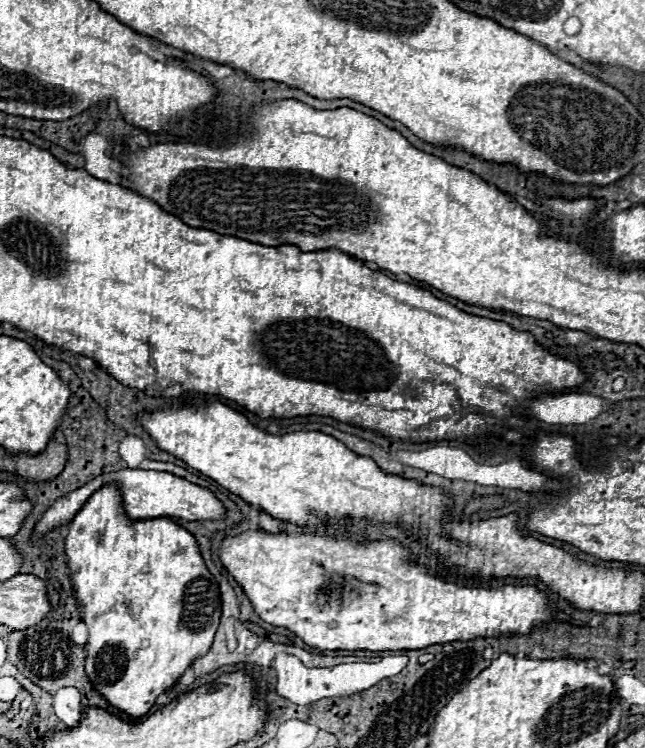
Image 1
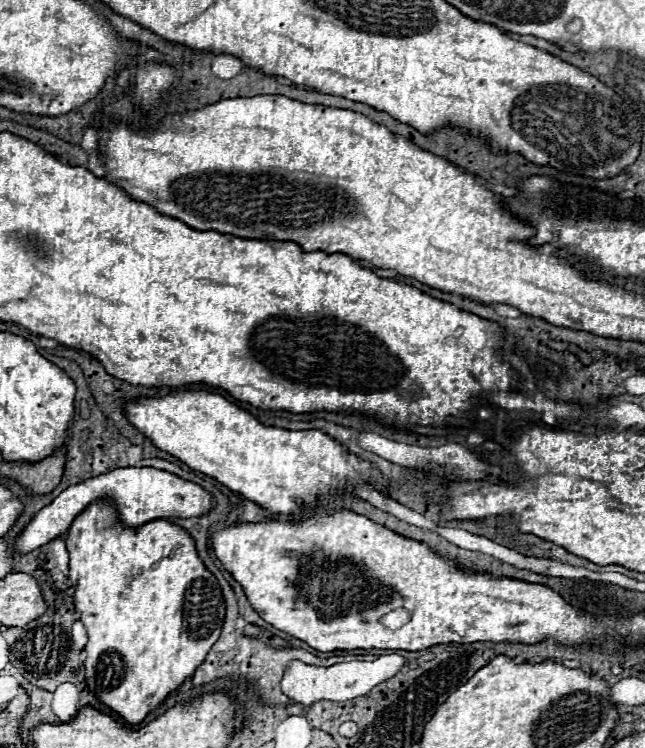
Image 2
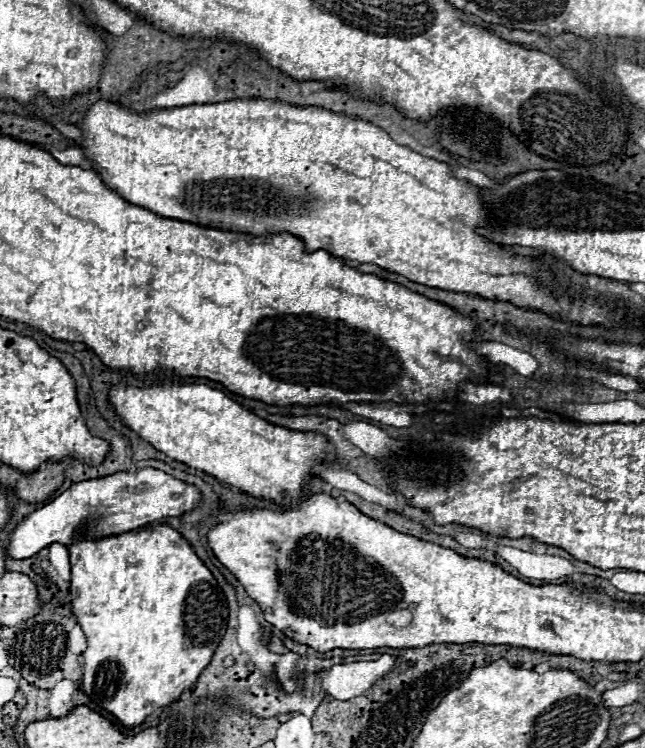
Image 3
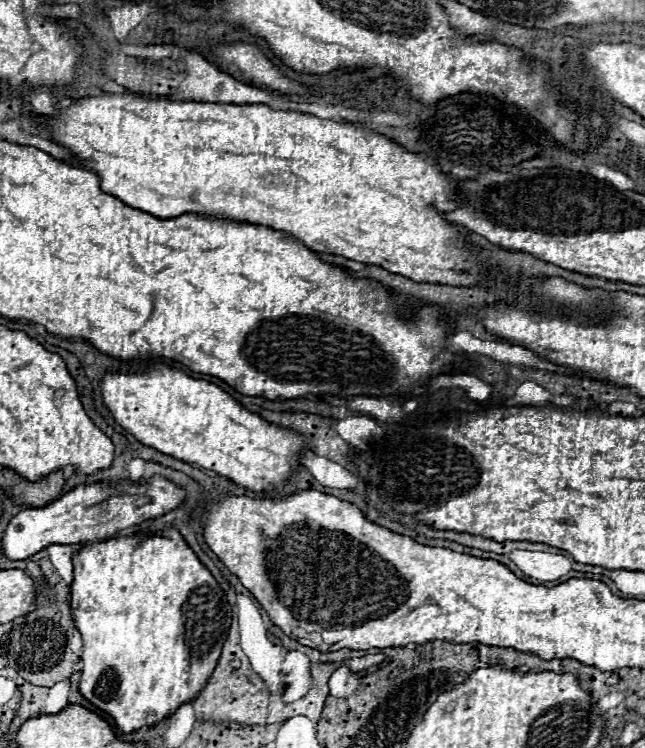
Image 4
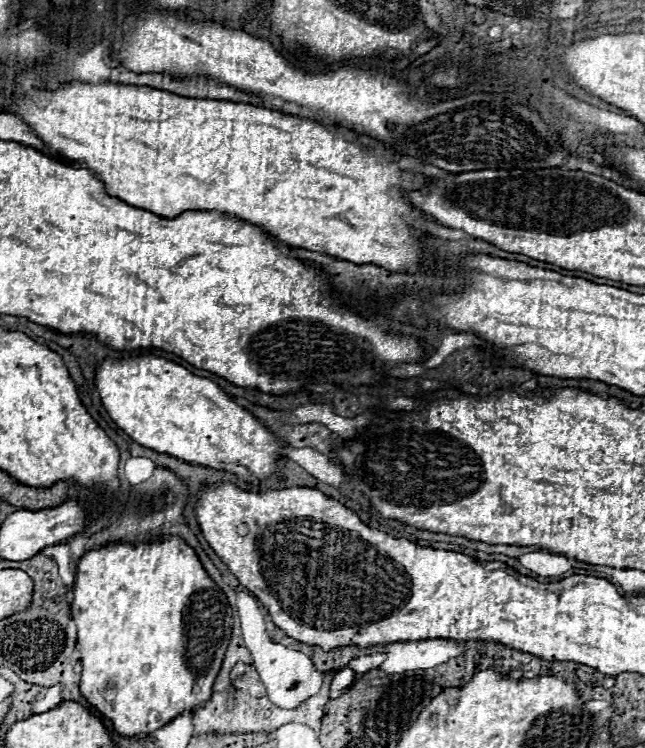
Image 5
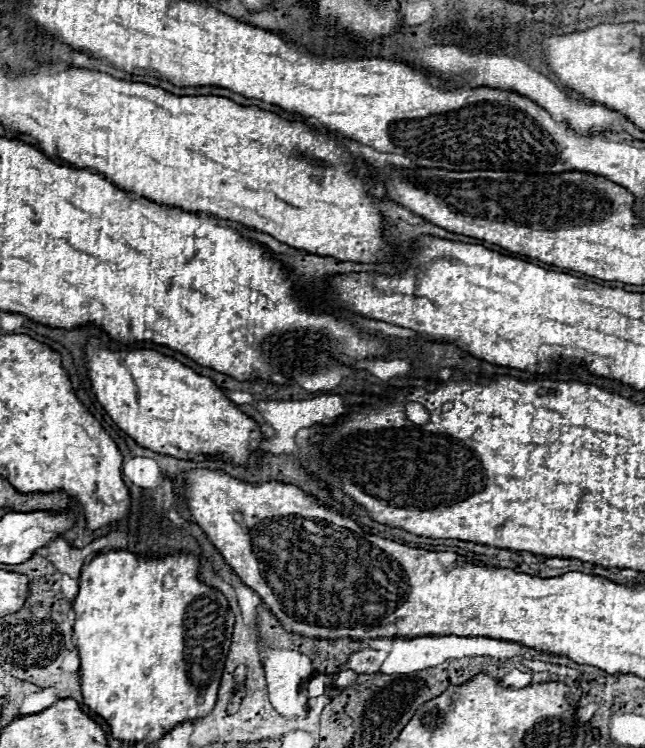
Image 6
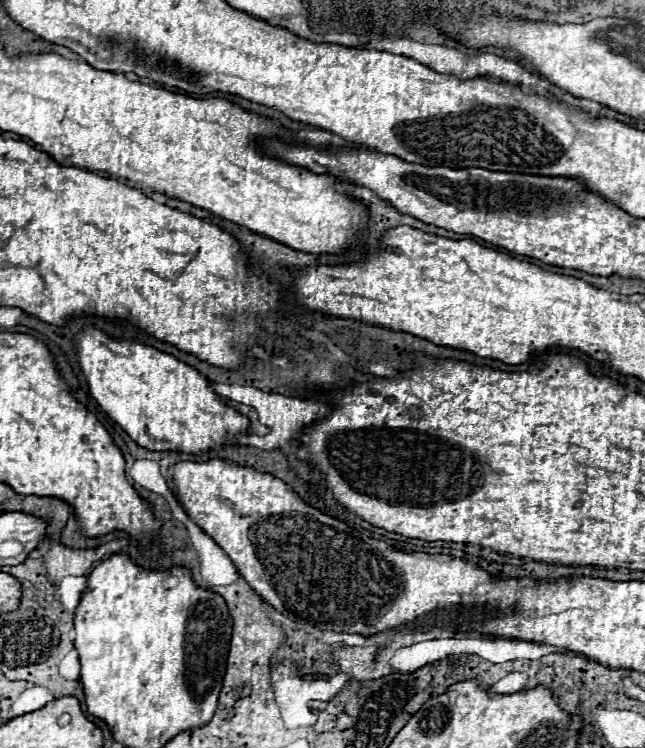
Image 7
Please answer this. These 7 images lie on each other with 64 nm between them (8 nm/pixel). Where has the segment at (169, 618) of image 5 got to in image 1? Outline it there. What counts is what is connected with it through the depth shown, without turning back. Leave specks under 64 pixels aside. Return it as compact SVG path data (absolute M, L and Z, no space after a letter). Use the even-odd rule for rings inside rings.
M116 484L100 488L76 512L66 536L66 556L74 590L82 602L82 620L88 626L86 672L94 688L118 710L138 718L144 716L156 698L178 682L182 672L202 656L220 622L218 582L206 568L194 536L172 518L130 520L122 508L122 494Z

